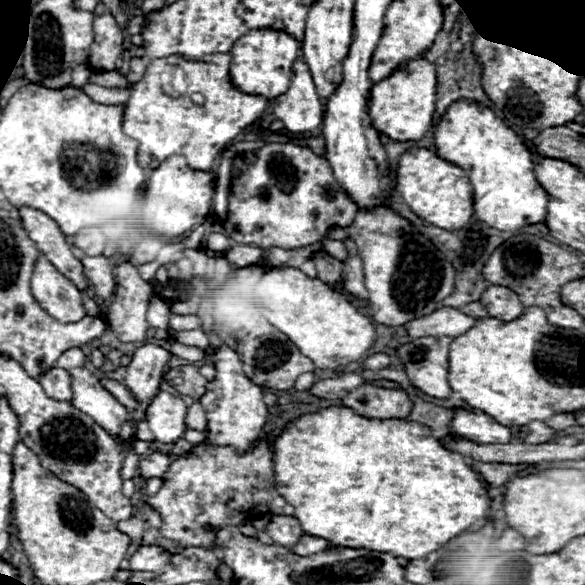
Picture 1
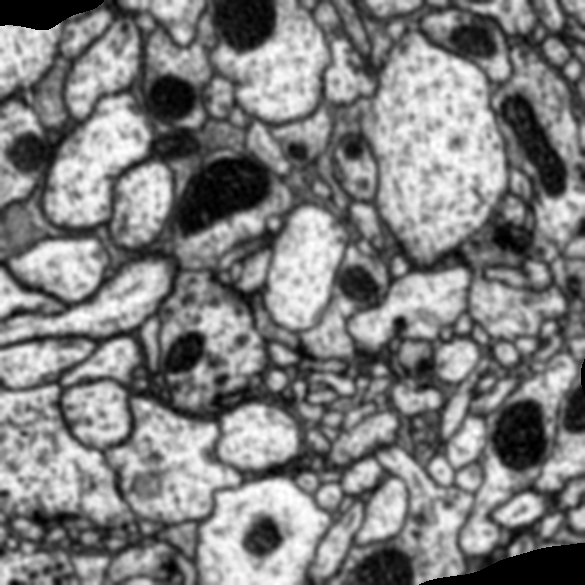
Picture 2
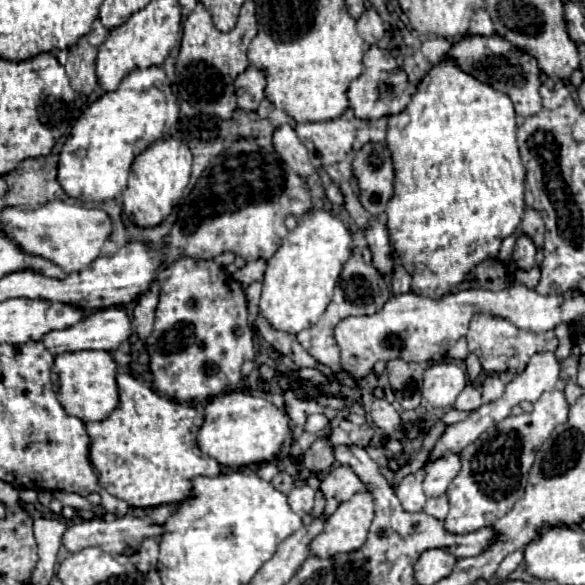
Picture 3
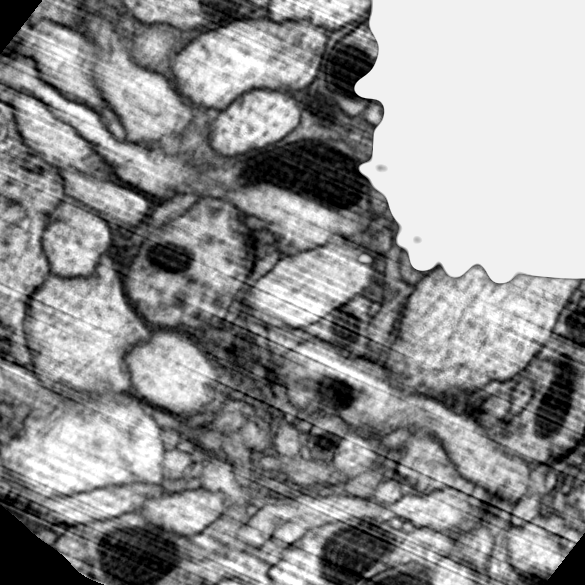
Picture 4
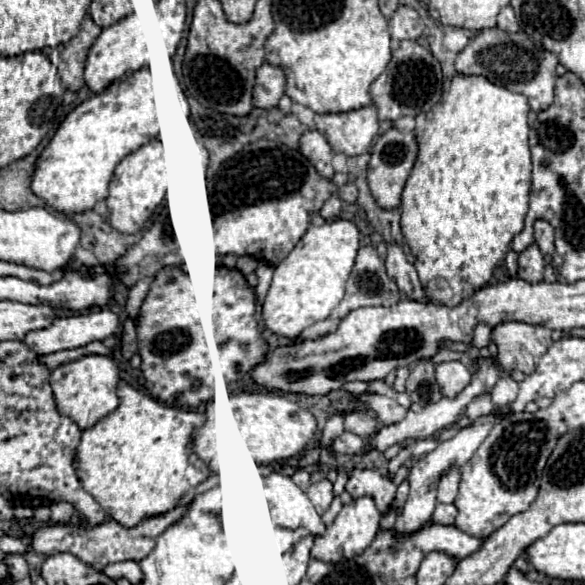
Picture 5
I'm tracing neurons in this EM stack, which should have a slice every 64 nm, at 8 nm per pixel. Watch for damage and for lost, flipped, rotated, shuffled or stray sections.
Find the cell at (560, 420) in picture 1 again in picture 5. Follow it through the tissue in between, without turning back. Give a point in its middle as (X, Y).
(389, 2)

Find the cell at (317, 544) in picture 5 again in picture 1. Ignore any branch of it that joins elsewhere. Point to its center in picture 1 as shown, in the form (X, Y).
(58, 295)

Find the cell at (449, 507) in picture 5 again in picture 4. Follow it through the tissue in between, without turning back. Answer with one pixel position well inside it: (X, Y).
(271, 555)

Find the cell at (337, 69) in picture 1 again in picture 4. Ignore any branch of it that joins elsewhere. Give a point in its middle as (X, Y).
(47, 136)

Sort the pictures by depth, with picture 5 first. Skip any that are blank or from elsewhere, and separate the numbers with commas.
5, 4, 3, 2, 1

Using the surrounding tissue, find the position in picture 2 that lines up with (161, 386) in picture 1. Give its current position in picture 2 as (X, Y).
(430, 376)

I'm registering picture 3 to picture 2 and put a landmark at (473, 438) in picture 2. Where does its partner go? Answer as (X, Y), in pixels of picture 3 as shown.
(449, 464)

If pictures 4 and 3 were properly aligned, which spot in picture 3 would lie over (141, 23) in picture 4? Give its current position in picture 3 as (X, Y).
(8, 173)

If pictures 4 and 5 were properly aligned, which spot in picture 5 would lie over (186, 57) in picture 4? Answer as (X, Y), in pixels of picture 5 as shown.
(45, 177)

